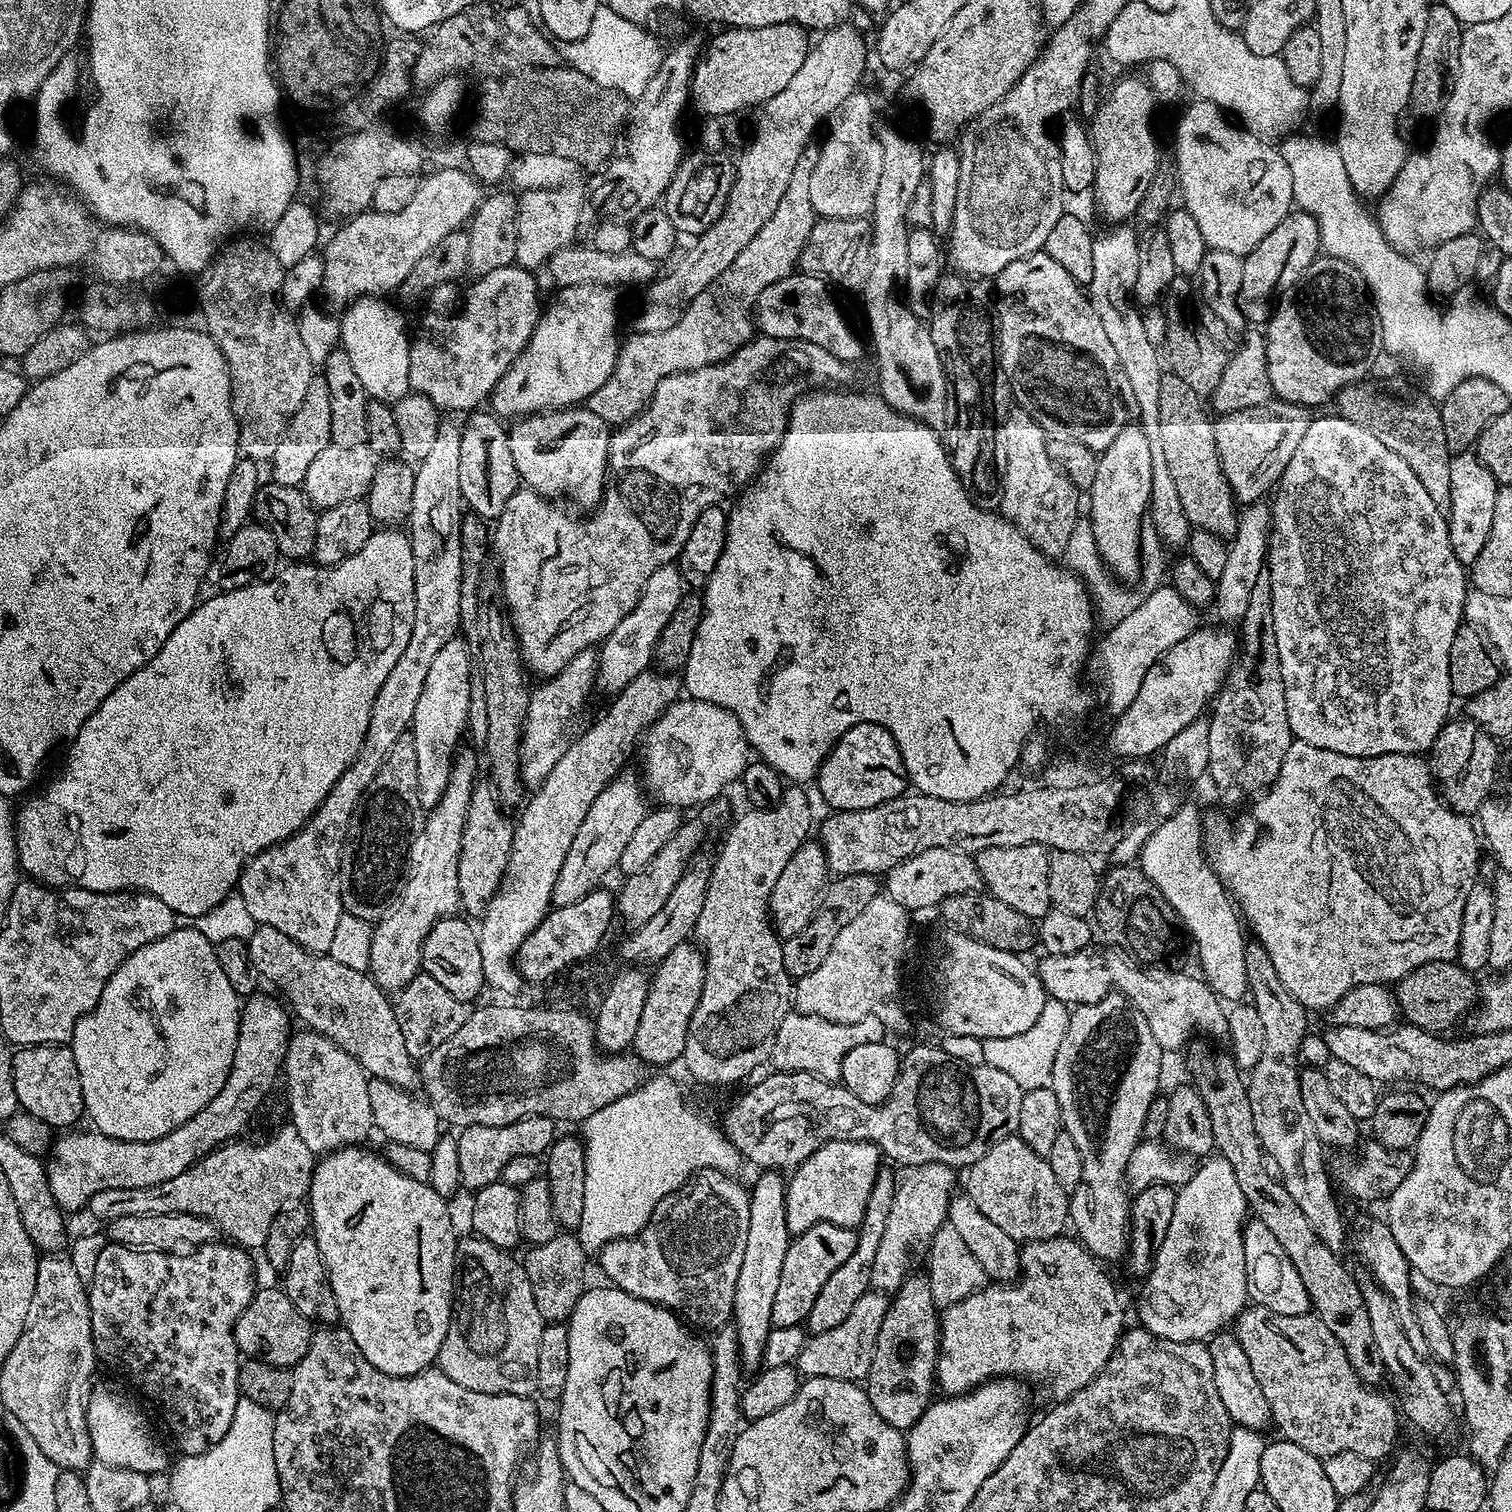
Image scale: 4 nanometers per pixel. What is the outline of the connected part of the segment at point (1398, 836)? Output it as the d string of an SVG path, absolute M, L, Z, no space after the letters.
M1293 739L1276 780L1244 810L1233 824L1216 812L1203 817L1204 855L1238 905L1247 927L1248 924L1252 927L1251 935L1266 950L1266 954L1270 954L1270 962L1274 962L1274 970L1278 970L1282 986L1286 986L1286 990L1290 990L1290 994L1294 994L1294 998L1298 998L1304 1008L1330 1010L1347 991L1363 983L1388 986L1426 962L1457 959L1466 894L1470 894L1472 885L1478 880L1476 871L1480 868L1482 844L1478 839L1477 825L1467 815L1453 812L1444 803L1434 783L1429 761L1423 755L1395 752L1381 756L1347 756Z

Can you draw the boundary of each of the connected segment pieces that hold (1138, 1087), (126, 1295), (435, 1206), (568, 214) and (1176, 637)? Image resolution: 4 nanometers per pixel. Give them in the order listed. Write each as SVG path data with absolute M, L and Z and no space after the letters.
M1114 991L1108 993L1096 1004L1078 1004L1071 1009L1069 1026L1066 1029L1065 1037L1062 1038L1057 1058L1054 1059L1050 1087L1054 1090L1054 1094L1058 1094L1058 1106L1062 1106L1063 1131L1068 1132L1070 1138L1074 1138L1074 1146L1078 1146L1078 1154L1082 1154L1082 1178L1078 1182L1078 1186L1071 1189L1068 1201L1070 1224L1073 1229L1076 1227L1077 1233L1075 1232L1075 1235L1080 1243L1101 1262L1109 1262L1108 1260L1123 1261L1128 1250L1128 1225L1132 1214L1132 1206L1130 1203L1130 1192L1126 1187L1124 1175L1126 1174L1126 1166L1130 1162L1130 1154L1134 1154L1134 1150L1140 1145L1144 1135L1146 1110L1150 1110L1150 1102L1161 1091L1160 1056L1162 1056L1162 1049L1158 1046L1154 1034L1150 1034L1148 1019L1124 995Z
M108 1242L95 1264L94 1278L87 1285L88 1305L90 1306L90 1322L94 1334L94 1346L101 1365L109 1364L116 1372L121 1372L154 1407L160 1411L172 1440L185 1456L202 1454L210 1446L222 1442L226 1438L226 1430L230 1430L230 1422L234 1422L234 1410L242 1398L239 1388L239 1368L242 1361L240 1351L234 1338L234 1330L242 1310L246 1310L251 1300L255 1298L258 1289L256 1283L256 1268L245 1249L231 1243L209 1242L199 1248L185 1252L183 1256L175 1256L169 1252L140 1252L136 1248L127 1248L121 1244Z
M360 1146L339 1148L337 1152L327 1153L317 1163L312 1172L312 1181L306 1197L306 1205L311 1212L310 1235L318 1242L318 1250L322 1250L322 1258L330 1278L330 1290L334 1290L334 1298L338 1302L339 1323L348 1329L358 1350L362 1350L362 1354L366 1354L366 1362L370 1362L370 1366L382 1370L382 1374L413 1376L421 1372L423 1368L433 1367L437 1363L440 1347L446 1338L446 1330L450 1326L452 1298L456 1283L458 1232L452 1229L452 1216L448 1213L449 1201L445 1197L439 1196L431 1184L414 1182L414 1178L406 1178L406 1174L402 1174L395 1166L388 1163L383 1155L364 1156L364 1150Z
M576 182L558 188L530 189L521 191L516 202L516 258L515 263L521 268L536 270L536 267L547 265L551 256L559 248L567 248L577 239L576 230L580 224L580 211L586 208L585 193L580 193Z
M1161 586L1145 599L1136 610L1129 615L1118 626L1107 629L1103 633L1100 645L1095 645L1090 656L1090 672L1096 679L1098 687L1104 691L1104 700L1112 711L1113 717L1122 715L1134 702L1138 690L1142 687L1142 678L1146 678L1146 670L1157 664L1182 638L1196 631L1198 627L1197 609L1191 608L1171 586Z

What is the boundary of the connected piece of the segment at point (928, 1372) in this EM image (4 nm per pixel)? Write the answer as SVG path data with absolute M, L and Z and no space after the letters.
M909 1275L891 1297L888 1313L878 1333L874 1362L866 1379L866 1391L874 1410L882 1414L890 1426L901 1430L914 1427L934 1399L932 1388L934 1392L940 1322L927 1275Z

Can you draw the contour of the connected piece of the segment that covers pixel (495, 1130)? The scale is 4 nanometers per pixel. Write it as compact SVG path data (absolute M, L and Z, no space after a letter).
M528 1116L506 1126L470 1126L456 1136L458 1142L458 1168L460 1182L465 1189L475 1190L482 1186L490 1186L500 1180L502 1170L506 1170L506 1162L519 1156L543 1157L557 1139L557 1121L545 1116Z

